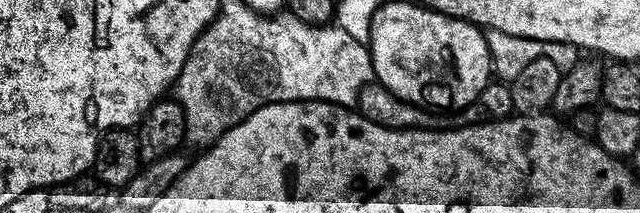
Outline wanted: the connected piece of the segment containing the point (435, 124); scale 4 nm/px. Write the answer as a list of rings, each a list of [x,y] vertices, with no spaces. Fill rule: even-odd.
[[[489,81],[488,86],[482,88],[480,97],[476,101],[455,112],[433,112],[423,106],[415,106],[398,96],[394,96],[394,92],[390,92],[385,86],[379,84],[364,86],[358,96],[356,106],[358,113],[366,120],[370,120],[379,126],[385,126],[387,130],[442,130],[445,127],[453,130],[459,126],[473,126],[479,122],[507,118],[513,113],[511,85],[504,83],[503,86],[502,83],[496,81]]]

